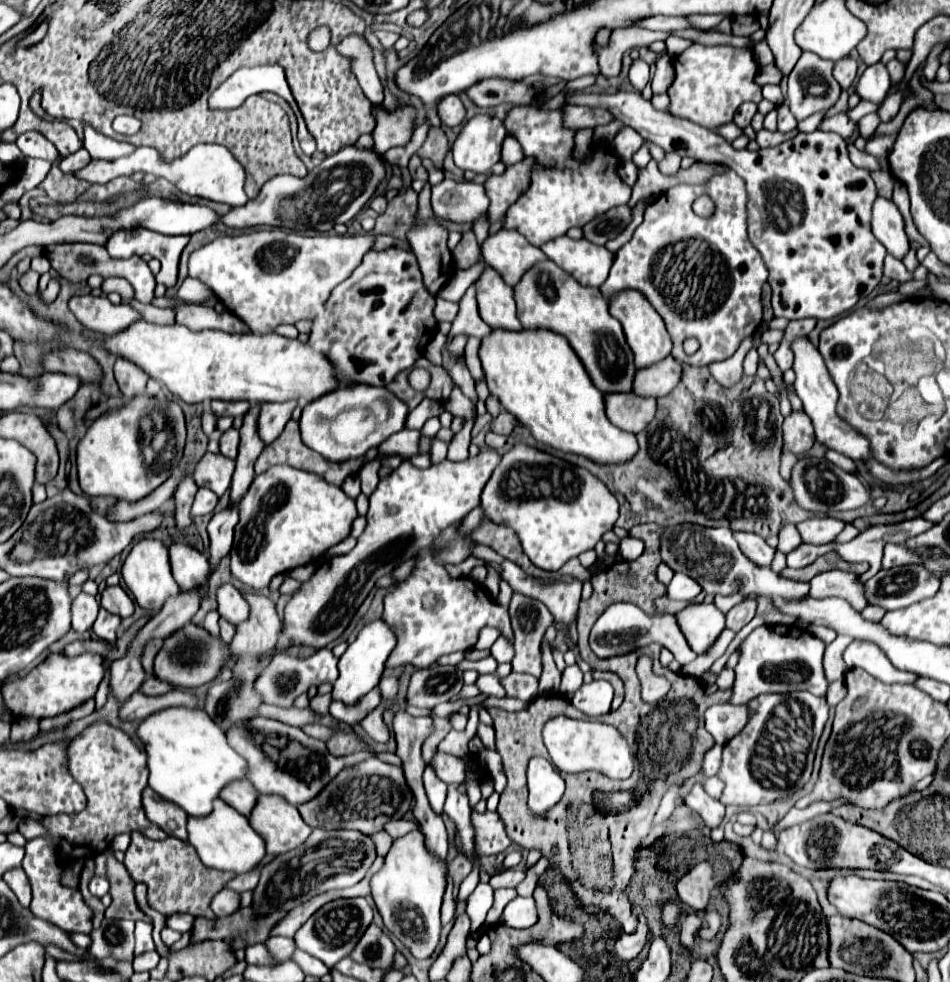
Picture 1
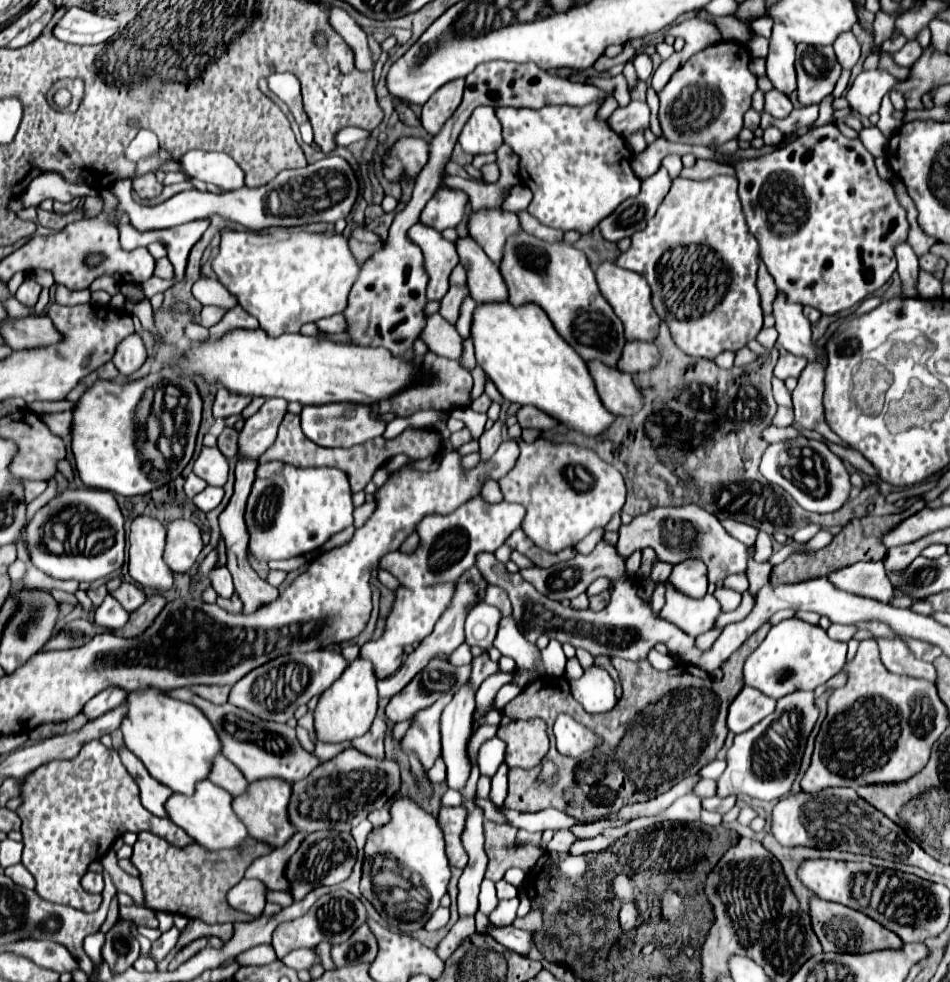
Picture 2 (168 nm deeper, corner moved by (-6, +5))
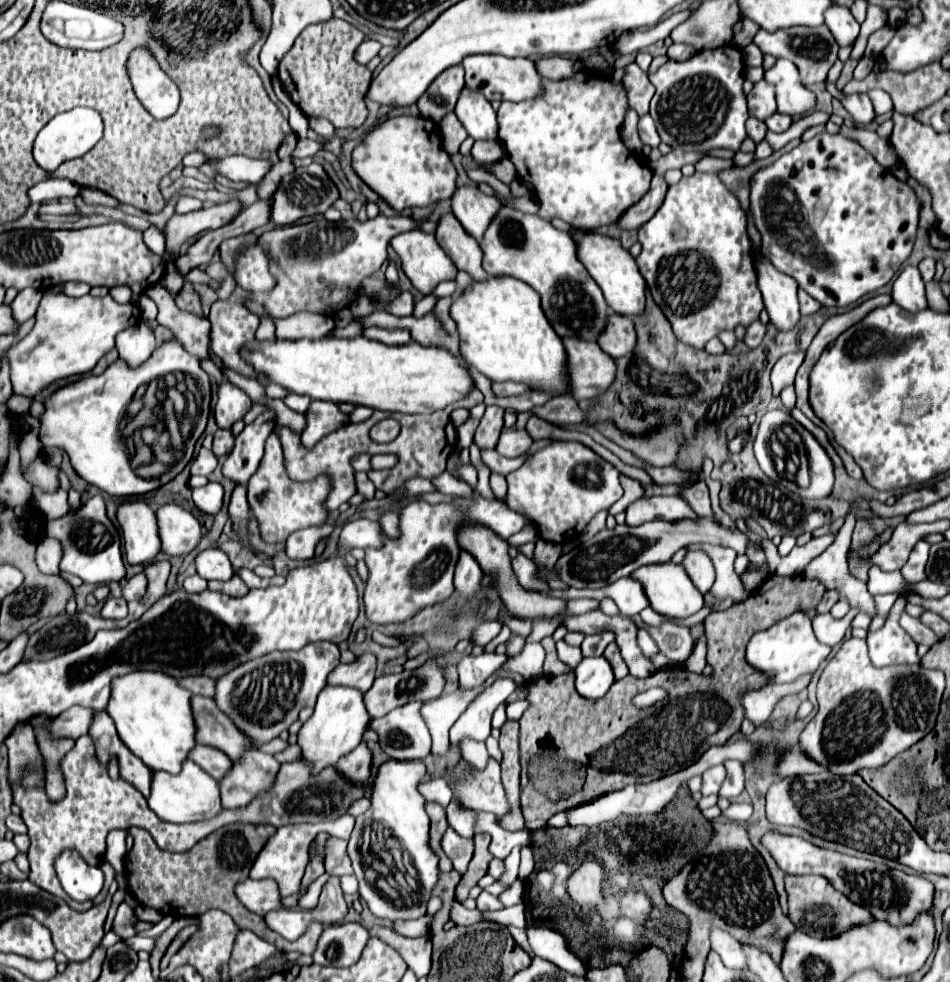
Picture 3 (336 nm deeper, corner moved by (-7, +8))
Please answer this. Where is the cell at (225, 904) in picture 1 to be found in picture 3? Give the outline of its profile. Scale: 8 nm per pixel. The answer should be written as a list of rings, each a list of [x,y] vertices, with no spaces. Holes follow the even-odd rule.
[[[244,880],[236,886],[238,900],[254,914],[266,916],[270,910],[280,908],[280,892],[276,888],[276,882],[272,880]]]

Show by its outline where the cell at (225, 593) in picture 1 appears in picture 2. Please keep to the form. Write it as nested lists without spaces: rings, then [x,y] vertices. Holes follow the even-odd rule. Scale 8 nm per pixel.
[[[215,567],[215,569],[211,569],[209,581],[211,581],[211,587],[217,591],[219,597],[231,597],[231,595],[235,593],[231,573],[229,573],[225,567]]]

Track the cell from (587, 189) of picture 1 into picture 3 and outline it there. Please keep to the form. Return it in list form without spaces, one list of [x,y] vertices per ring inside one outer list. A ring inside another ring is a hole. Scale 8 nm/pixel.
[[[582,70],[578,76],[568,80],[544,80],[546,94],[542,98],[524,100],[524,102],[502,102],[498,108],[500,140],[510,152],[510,162],[516,166],[518,178],[528,182],[534,188],[534,194],[540,202],[538,216],[552,222],[560,218],[572,228],[592,230],[604,224],[614,224],[622,212],[636,204],[648,190],[652,170],[642,164],[620,140],[620,126],[628,108],[626,92],[620,86],[614,86],[612,80],[602,76],[602,72]]]

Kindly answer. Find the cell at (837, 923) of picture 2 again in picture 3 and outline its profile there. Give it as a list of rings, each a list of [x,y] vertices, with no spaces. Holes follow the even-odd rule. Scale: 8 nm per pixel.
[[[786,876],[786,890],[788,890],[788,904],[790,904],[790,920],[796,924],[796,928],[808,936],[814,938],[832,938],[836,934],[844,934],[844,930],[850,930],[852,926],[872,922],[872,914],[850,902],[844,894],[834,890],[834,886],[820,878],[820,876]]]

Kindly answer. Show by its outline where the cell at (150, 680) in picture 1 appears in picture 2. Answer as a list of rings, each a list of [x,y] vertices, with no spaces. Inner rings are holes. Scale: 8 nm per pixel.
[[[173,689],[169,691],[171,697],[193,703],[197,709],[203,711],[203,715],[211,721],[213,729],[219,733],[221,741],[221,755],[225,755],[233,765],[245,775],[247,781],[257,781],[263,777],[279,777],[285,781],[297,781],[299,777],[307,777],[315,765],[319,765],[319,759],[301,749],[295,729],[289,725],[279,725],[271,721],[263,721],[259,717],[251,717],[251,713],[243,709],[235,709],[229,703],[223,705],[213,705],[207,699],[201,699],[199,695],[191,693],[189,689]]]

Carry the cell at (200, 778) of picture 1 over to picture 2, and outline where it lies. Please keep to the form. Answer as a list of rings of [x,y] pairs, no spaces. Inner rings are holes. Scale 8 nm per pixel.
[[[155,687],[131,691],[125,705],[127,715],[119,727],[125,747],[143,761],[151,777],[159,783],[169,785],[175,793],[193,793],[195,783],[207,779],[211,761],[219,755],[219,737],[207,717],[195,705],[173,699],[169,693]]]

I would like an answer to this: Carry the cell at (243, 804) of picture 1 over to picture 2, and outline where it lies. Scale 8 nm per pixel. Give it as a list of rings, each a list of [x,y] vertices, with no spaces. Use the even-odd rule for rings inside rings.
[[[221,755],[215,757],[207,779],[211,779],[211,783],[215,783],[215,785],[223,787],[225,791],[229,791],[233,797],[243,793],[243,789],[247,789],[247,785],[249,785],[247,779],[243,777],[243,773],[239,773],[239,769]]]

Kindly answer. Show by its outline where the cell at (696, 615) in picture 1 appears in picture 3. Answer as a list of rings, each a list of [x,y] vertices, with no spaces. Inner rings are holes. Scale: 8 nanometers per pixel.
[[[664,562],[664,564],[642,566],[640,570],[636,570],[636,574],[632,574],[632,578],[642,582],[652,610],[656,610],[662,616],[668,616],[674,620],[686,620],[704,608],[704,596],[696,590],[696,586],[692,584],[692,580],[688,578],[688,574],[680,564]]]

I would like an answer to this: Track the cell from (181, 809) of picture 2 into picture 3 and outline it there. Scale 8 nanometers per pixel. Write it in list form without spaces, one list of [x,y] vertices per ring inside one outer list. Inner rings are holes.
[[[186,760],[178,776],[172,776],[168,772],[154,772],[152,794],[148,798],[148,806],[156,812],[158,818],[166,822],[174,822],[174,824],[210,820],[222,812],[220,786],[208,772],[200,770],[200,766],[196,766],[192,760]]]

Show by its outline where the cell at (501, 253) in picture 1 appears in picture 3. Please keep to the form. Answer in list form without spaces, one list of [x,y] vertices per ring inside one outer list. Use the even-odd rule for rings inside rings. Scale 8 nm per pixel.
[[[462,186],[452,196],[454,216],[478,242],[480,238],[484,238],[488,222],[492,222],[492,218],[500,212],[500,206],[502,202],[496,196],[486,196],[476,186]]]

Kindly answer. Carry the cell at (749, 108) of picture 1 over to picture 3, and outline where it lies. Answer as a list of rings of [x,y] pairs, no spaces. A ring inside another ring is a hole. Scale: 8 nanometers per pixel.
[[[748,118],[748,122],[746,122],[746,132],[748,132],[748,136],[758,144],[758,142],[766,136],[766,124],[764,124],[762,120],[758,120],[758,118]]]

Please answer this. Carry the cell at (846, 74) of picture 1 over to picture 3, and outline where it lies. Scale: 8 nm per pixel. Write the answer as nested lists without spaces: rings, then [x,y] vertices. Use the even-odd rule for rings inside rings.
[[[834,4],[830,10],[824,12],[826,18],[826,26],[830,28],[832,36],[836,38],[838,46],[852,46],[860,34],[860,24],[854,20],[854,16],[850,14],[850,10],[846,6],[838,6]]]

